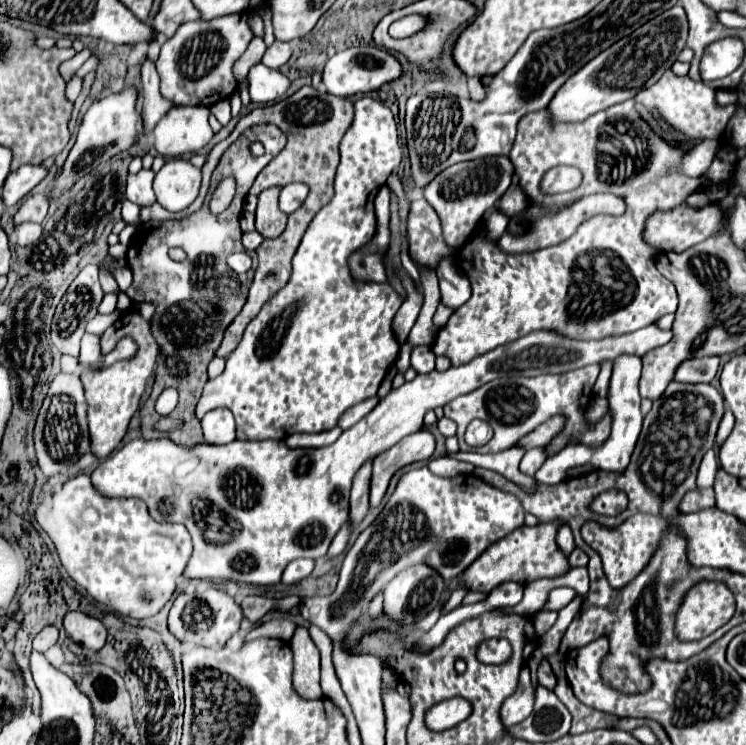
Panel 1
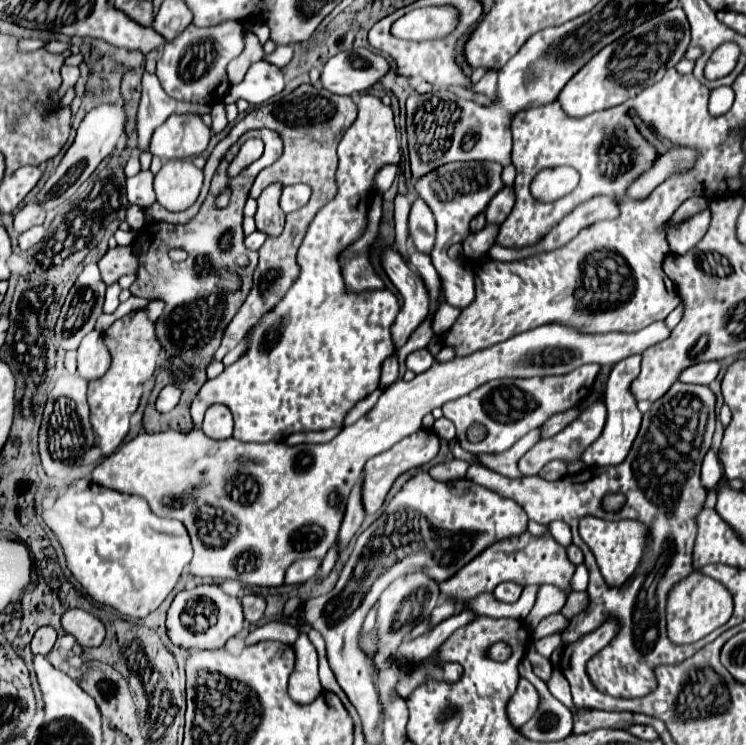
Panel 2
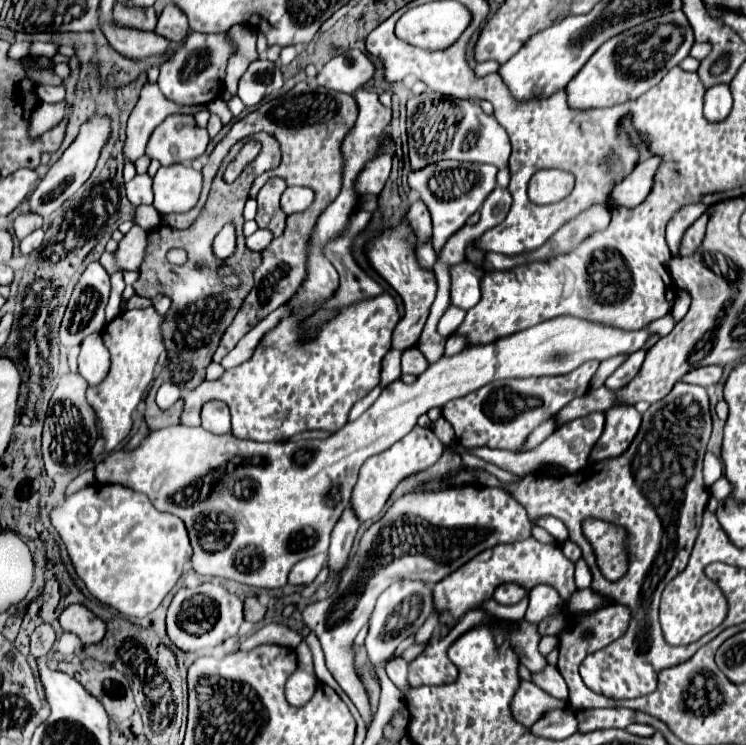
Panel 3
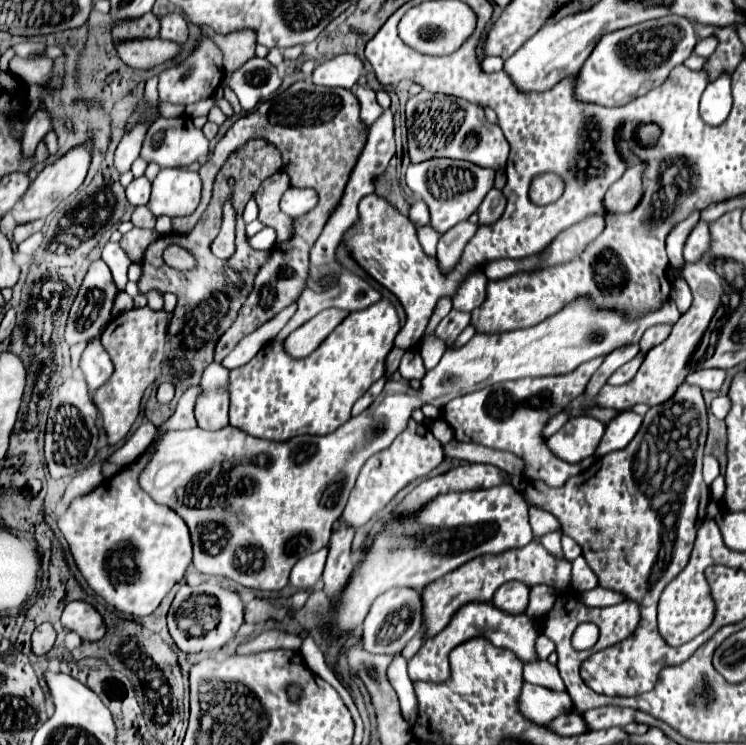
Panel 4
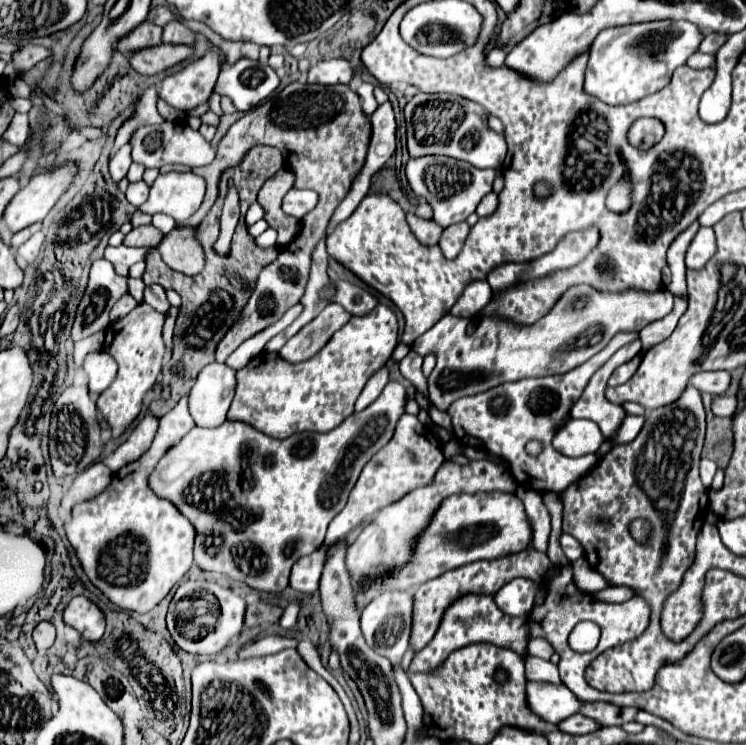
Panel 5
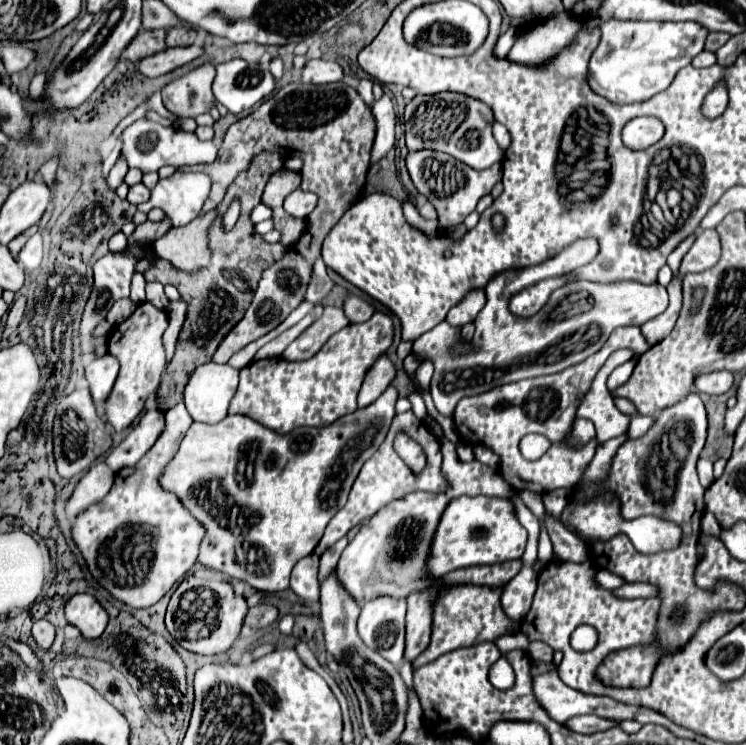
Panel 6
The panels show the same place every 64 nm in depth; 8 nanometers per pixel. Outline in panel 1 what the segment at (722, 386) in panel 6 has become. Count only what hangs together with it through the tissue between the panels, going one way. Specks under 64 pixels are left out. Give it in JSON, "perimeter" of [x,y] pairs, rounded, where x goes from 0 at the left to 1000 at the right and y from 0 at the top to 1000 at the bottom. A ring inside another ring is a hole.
{"perimeter":[[[952,478],[952,481],[933,481],[933,483],[920,483],[920,489],[912,489],[903,510],[906,513],[925,513],[925,515],[936,515],[936,513],[954,513],[954,507],[962,499],[962,478]]]}

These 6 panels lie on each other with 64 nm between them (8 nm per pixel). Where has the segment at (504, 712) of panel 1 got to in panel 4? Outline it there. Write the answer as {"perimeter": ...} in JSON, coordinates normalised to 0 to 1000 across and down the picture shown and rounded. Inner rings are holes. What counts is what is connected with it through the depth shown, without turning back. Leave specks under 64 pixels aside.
{"perimeter":[[[702,918],[697,932],[697,954],[705,964],[721,973],[732,973],[749,958],[767,954],[763,932],[745,929],[718,918]]]}

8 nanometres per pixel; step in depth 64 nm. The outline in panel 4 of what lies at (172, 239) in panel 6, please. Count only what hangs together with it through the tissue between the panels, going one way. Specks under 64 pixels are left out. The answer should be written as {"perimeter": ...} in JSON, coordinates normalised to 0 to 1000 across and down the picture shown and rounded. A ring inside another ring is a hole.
{"perimeter":[[[228,328],[220,336],[220,352],[233,360],[233,362],[260,362],[263,360],[263,344],[257,338],[252,338],[252,333],[239,330],[239,328]]]}

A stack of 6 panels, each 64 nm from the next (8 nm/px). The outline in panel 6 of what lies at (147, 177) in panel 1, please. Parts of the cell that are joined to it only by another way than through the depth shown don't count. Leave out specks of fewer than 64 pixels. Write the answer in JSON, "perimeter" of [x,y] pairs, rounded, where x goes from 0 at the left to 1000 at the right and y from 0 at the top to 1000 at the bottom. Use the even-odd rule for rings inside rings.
{"perimeter":[[[182,247],[172,258],[172,271],[180,274],[180,277],[190,274],[190,271],[198,271],[198,266],[201,266],[201,255],[193,247]]]}

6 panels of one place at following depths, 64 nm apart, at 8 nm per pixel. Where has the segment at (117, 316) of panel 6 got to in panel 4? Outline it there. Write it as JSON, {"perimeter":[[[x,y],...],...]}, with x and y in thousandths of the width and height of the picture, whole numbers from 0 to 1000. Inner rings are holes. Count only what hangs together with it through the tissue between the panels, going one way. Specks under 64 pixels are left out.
{"perimeter":[[[161,392],[161,395],[158,395],[158,400],[155,400],[155,405],[153,405],[153,413],[150,413],[150,427],[161,424],[164,419],[174,416],[177,411],[180,411],[180,403],[177,403],[169,392]]]}

